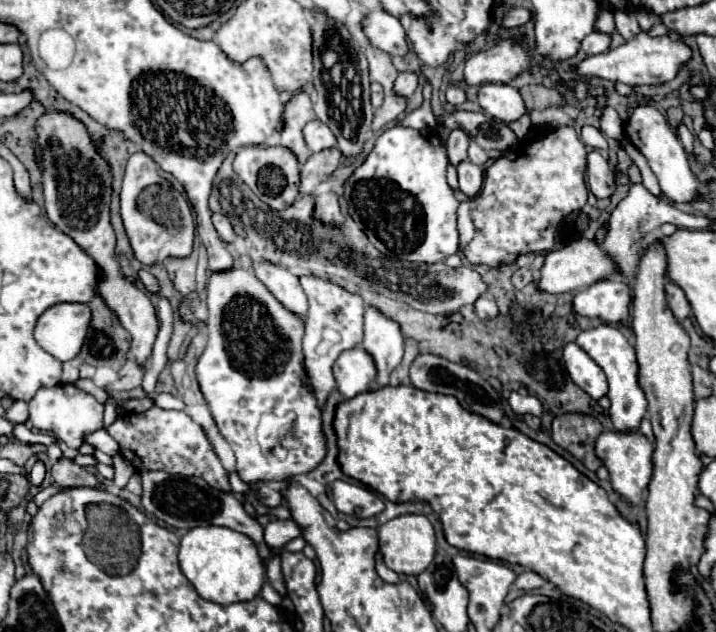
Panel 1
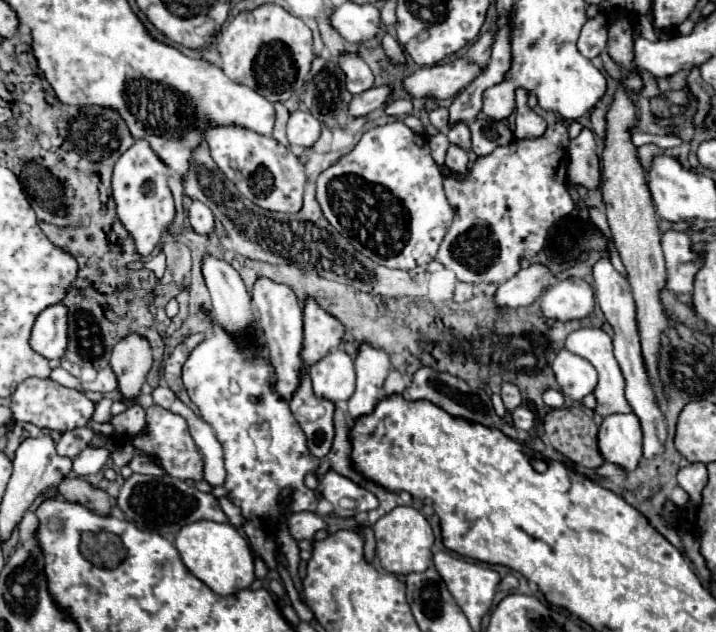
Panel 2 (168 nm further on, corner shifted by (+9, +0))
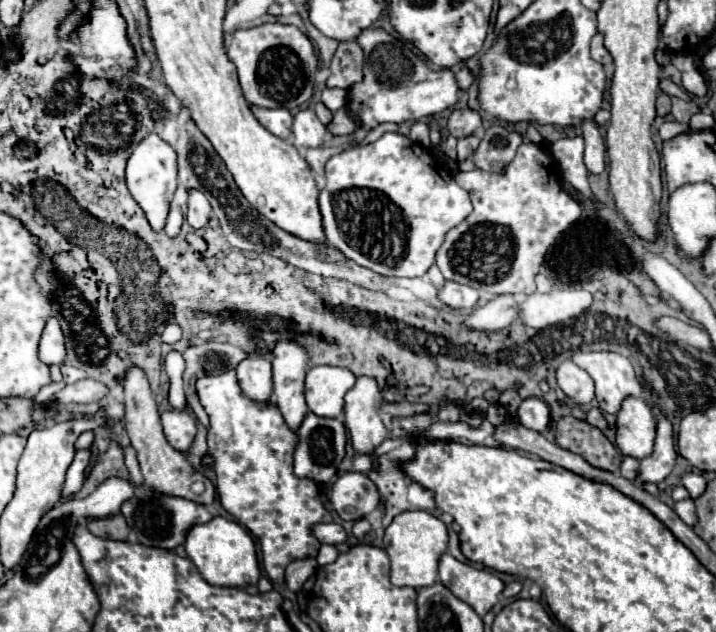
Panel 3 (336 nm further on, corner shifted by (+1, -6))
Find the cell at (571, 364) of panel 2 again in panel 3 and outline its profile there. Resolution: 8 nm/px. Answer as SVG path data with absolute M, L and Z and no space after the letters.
M564 360L556 370L558 386L576 404L588 404L594 400L594 382L586 370L576 366L572 360Z

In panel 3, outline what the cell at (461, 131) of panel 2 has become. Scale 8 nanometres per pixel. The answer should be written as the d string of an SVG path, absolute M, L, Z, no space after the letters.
M454 110L448 118L448 132L454 136L454 138L462 138L462 136L472 136L474 132L478 132L478 128L482 126L480 122L480 116L478 112L474 110Z

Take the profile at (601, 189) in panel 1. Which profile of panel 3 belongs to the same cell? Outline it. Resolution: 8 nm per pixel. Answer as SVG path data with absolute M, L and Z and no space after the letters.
M586 120L582 124L582 128L584 128L584 142L586 142L584 164L586 164L590 174L602 174L604 168L606 168L606 162L604 162L606 146L604 146L604 140L602 140L600 132L596 130L598 124L594 120Z

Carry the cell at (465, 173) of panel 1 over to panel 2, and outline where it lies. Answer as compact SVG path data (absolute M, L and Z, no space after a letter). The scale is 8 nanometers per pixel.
M450 144L448 146L448 152L446 152L446 166L454 174L464 174L466 172L466 166L468 166L466 150L460 148L460 146L456 146L456 144Z

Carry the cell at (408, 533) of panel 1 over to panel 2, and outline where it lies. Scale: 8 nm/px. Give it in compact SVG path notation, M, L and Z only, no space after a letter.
M398 506L392 512L384 514L374 524L374 536L376 536L376 552L386 572L406 576L412 572L424 572L432 564L432 550L430 550L434 544L432 528L428 520L412 506Z

